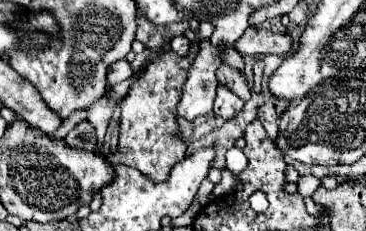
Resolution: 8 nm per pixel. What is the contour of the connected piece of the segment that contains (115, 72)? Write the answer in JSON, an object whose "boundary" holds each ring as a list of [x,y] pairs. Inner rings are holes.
{"boundary":[[[118,60],[118,62],[110,64],[110,70],[108,70],[108,74],[106,74],[106,84],[108,84],[108,88],[112,88],[112,86],[128,80],[132,74],[134,74],[134,72],[132,72],[130,62]]]}

